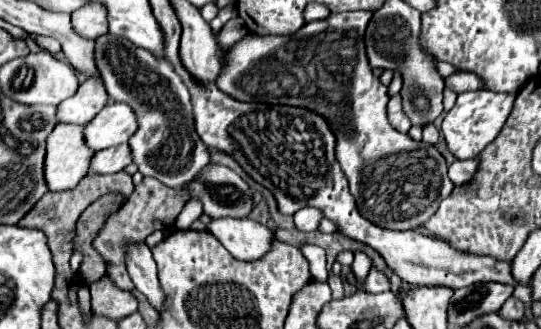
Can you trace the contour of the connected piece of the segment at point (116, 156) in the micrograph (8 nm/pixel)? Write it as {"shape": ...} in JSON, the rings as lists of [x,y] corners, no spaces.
{"shape":[[[120,144],[114,148],[106,148],[100,152],[94,152],[90,160],[90,172],[94,174],[114,174],[124,170],[132,162],[130,158],[130,148],[128,144]]]}

